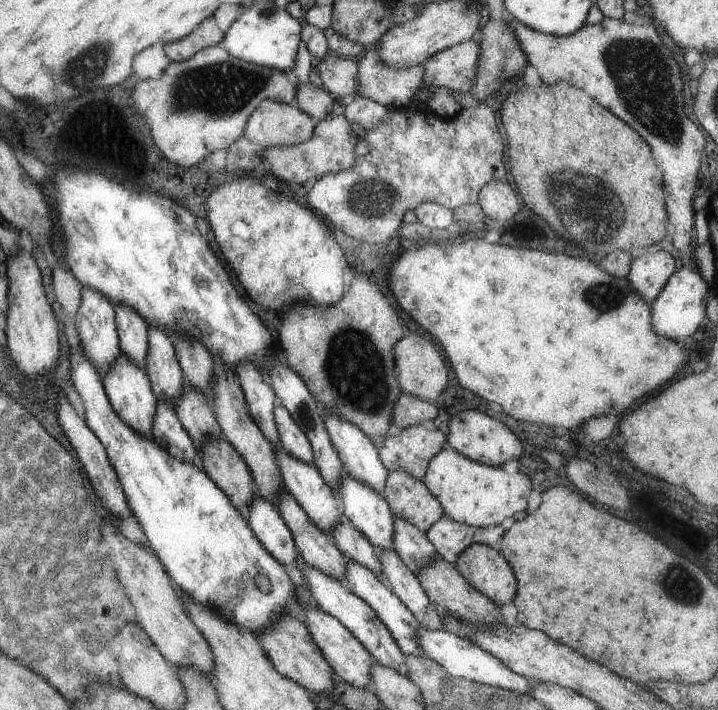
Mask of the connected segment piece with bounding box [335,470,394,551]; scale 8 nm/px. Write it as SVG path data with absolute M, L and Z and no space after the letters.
M343 472L335 490L336 496L341 500L343 517L353 526L374 548L381 551L392 549L392 535L394 534L394 518L382 498L381 494L372 490L372 487L353 479L352 475Z

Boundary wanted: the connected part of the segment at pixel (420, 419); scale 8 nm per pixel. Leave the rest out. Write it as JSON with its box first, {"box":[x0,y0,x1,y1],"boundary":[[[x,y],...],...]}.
{"box":[390,392,437,430],"boundary":[[[401,392],[392,407],[390,421],[393,426],[403,430],[406,427],[430,424],[436,416],[437,408],[433,402]]]}

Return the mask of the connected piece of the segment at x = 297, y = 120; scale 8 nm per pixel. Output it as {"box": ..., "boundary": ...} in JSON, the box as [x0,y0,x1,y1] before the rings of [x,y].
{"box":[242,99,313,149],"boundary":[[[263,99],[249,115],[242,135],[264,149],[303,142],[313,127],[311,117],[297,107]]]}

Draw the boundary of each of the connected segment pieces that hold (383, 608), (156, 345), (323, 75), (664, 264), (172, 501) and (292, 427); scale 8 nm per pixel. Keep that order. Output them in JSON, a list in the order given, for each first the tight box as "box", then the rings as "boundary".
[{"box":[341,560,422,656],"boundary":[[[347,560],[345,577],[341,580],[346,590],[363,600],[374,610],[376,618],[379,619],[391,633],[393,640],[404,655],[422,656],[420,646],[416,641],[416,630],[421,628],[417,619],[403,606],[403,604],[390,592],[385,584],[379,580],[369,570],[363,568],[355,562]]]},{"box":[146,328,185,404],"boundary":[[[148,328],[146,375],[156,399],[166,399],[175,404],[182,394],[185,380],[176,360],[173,338],[167,332]]]},{"box":[314,50,358,99],"boundary":[[[329,50],[320,60],[315,60],[314,70],[321,79],[323,88],[332,96],[352,99],[357,96],[358,62]]]},{"box":[626,248,674,302],"boundary":[[[652,248],[634,256],[626,278],[645,302],[652,302],[674,270],[674,258],[663,250]]]},{"box":[69,346,295,633],"boundary":[[[80,346],[69,352],[72,388],[84,404],[85,424],[101,442],[109,464],[121,485],[128,507],[146,536],[146,546],[154,553],[161,567],[175,587],[196,604],[216,610],[226,621],[252,633],[264,631],[285,610],[289,600],[295,600],[294,586],[284,570],[255,539],[245,522],[244,514],[237,511],[194,463],[176,460],[165,453],[155,441],[129,428],[111,408],[102,378],[96,368],[84,357]]]},{"box":[272,406,314,464],"boundary":[[[277,406],[272,411],[272,416],[282,450],[301,463],[313,464],[314,459],[309,442],[293,422],[289,412]]]}]

